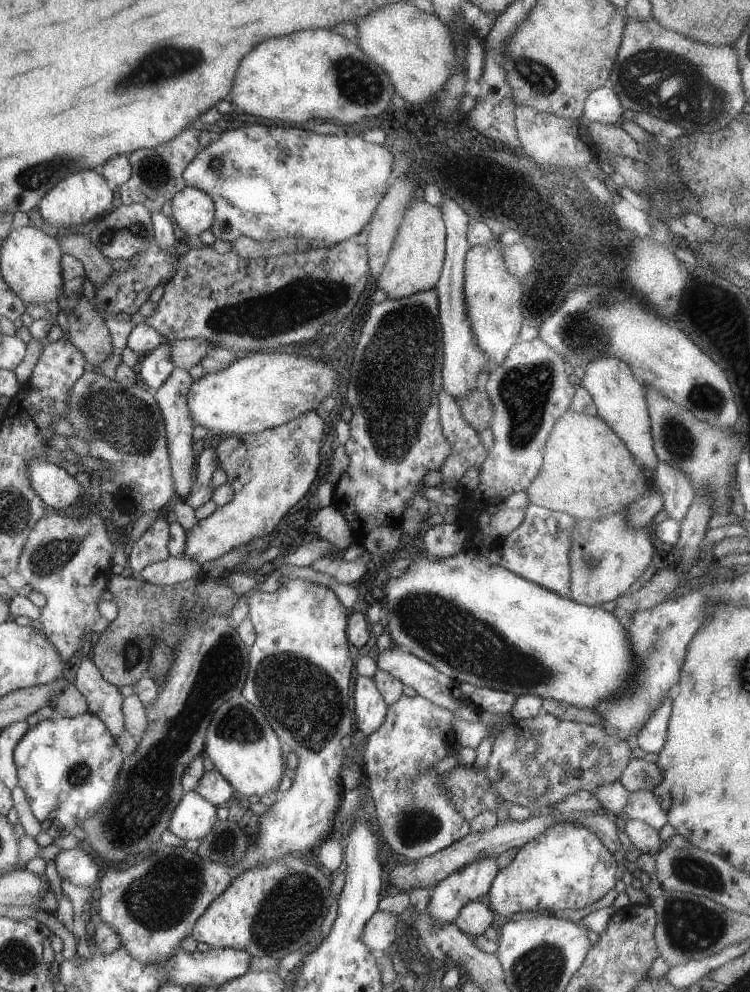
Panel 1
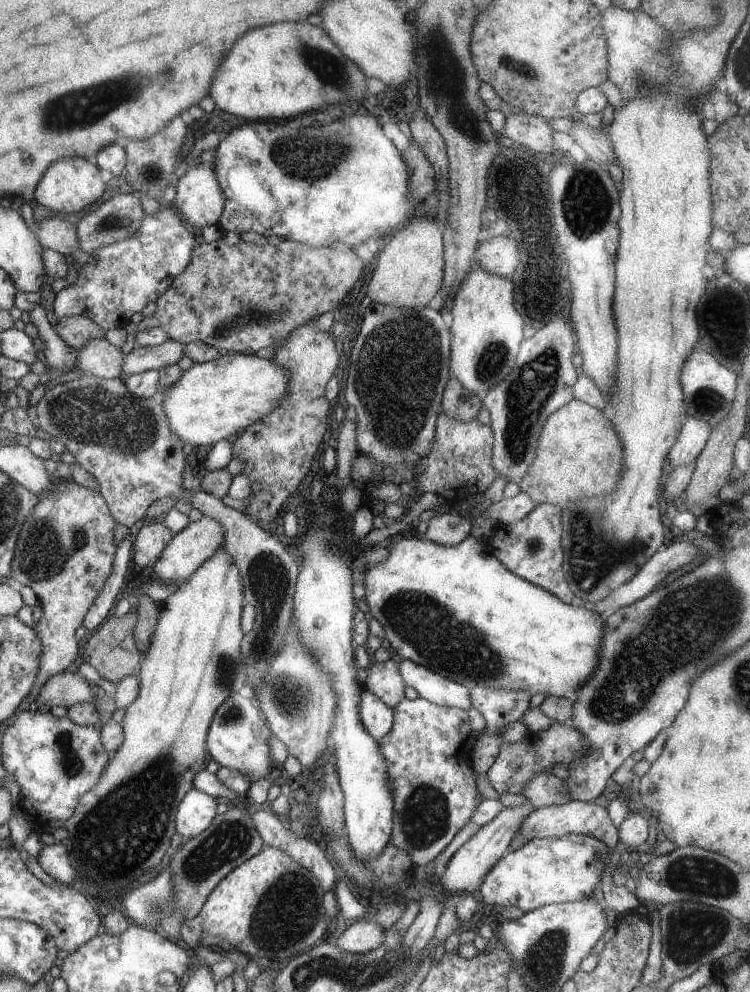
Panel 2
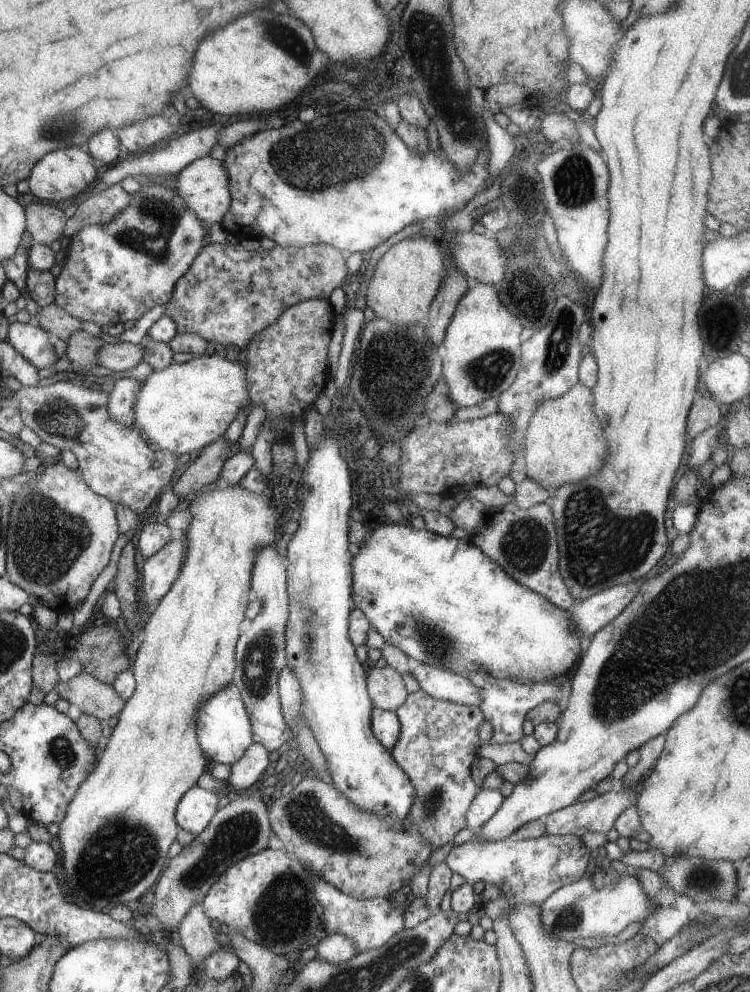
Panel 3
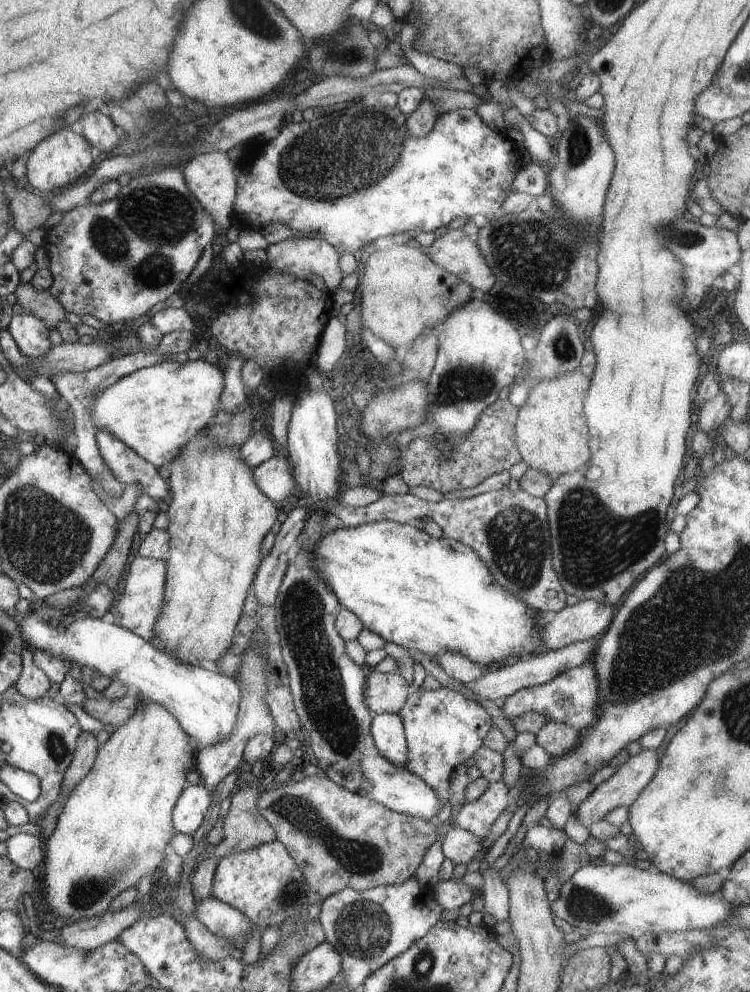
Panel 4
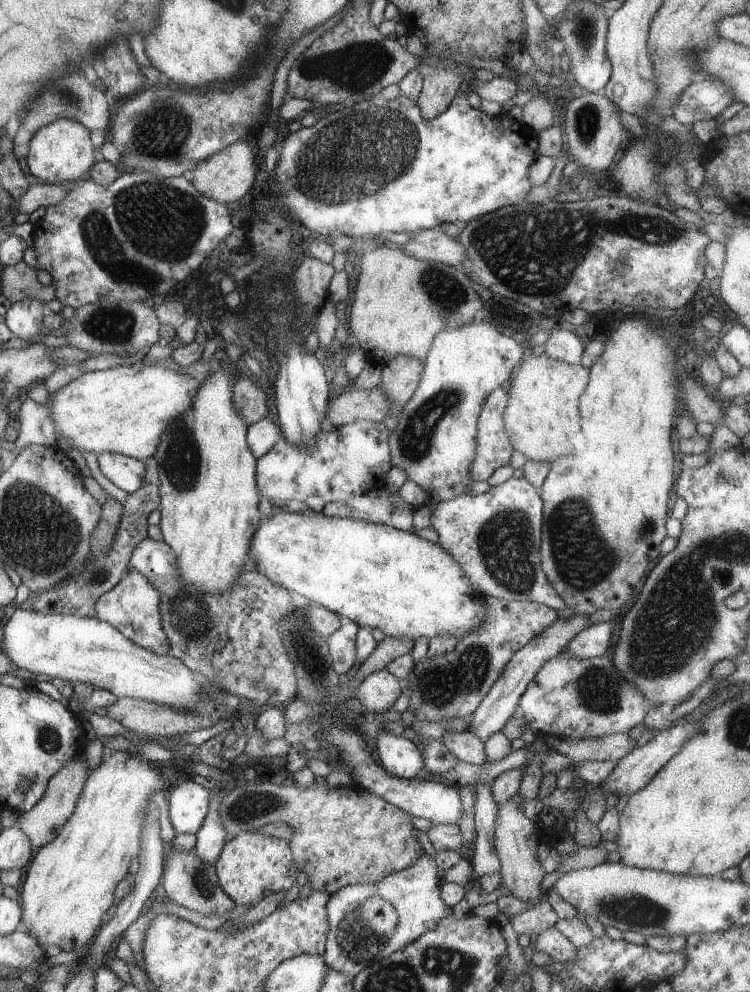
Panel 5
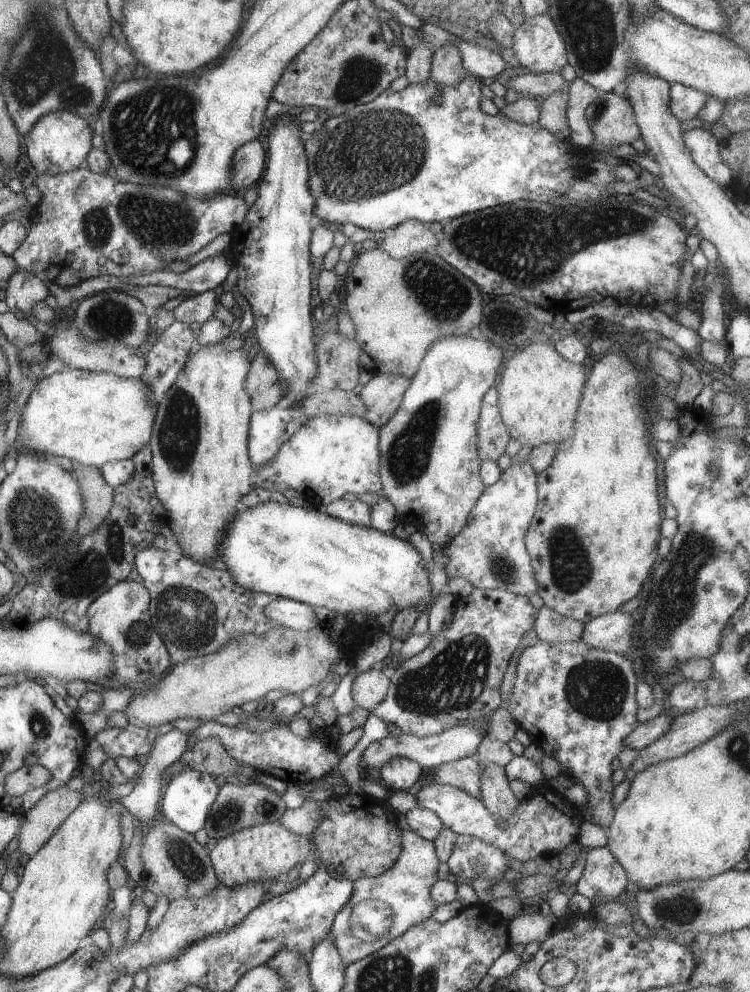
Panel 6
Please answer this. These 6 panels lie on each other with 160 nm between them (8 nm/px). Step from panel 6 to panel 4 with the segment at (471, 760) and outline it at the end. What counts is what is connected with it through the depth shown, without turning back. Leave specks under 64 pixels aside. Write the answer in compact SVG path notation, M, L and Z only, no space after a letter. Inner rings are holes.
M485 866L480 870L485 880L482 890L483 911L492 914L496 919L496 924L504 922L509 917L509 890L500 880L500 871L492 871Z

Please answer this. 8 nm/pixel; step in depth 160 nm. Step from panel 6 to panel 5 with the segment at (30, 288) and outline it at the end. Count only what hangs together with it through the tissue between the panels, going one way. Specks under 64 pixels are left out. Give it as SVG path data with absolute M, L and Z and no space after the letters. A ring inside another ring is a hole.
M28 299L15 303L7 310L5 323L14 337L32 340L34 336L41 334L43 317L46 313L47 308L44 303L36 299Z

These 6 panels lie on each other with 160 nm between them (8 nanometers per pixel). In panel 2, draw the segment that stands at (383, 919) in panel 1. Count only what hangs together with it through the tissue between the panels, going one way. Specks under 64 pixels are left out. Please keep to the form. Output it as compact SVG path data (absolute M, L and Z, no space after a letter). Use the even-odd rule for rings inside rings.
M357 920L336 940L336 946L346 952L363 955L384 944L386 930L377 922Z

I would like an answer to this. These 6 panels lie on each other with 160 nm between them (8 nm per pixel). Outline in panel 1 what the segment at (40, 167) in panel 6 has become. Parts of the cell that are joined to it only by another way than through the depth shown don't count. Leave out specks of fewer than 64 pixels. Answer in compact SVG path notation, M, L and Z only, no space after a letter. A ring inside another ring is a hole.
M96 170L80 171L73 173L72 176L64 177L54 188L44 195L42 202L38 207L40 216L51 224L62 228L70 228L70 226L78 226L78 224L87 224L94 218L101 218L112 210L112 200L114 192L108 188L106 178L98 176Z

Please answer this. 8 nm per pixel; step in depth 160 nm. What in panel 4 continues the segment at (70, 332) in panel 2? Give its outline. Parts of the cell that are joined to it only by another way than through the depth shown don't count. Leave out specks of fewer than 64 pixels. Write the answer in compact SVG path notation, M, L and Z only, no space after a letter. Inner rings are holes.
M20 282L14 293L23 312L43 320L53 334L56 332L57 324L67 320L65 308L49 291L37 291L31 282L26 284Z

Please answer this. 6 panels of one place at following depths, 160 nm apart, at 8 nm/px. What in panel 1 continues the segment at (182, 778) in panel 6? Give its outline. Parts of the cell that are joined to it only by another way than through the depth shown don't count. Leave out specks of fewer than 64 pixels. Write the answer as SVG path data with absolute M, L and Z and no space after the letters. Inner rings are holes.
M194 791L184 793L167 829L180 838L182 843L202 840L217 823L216 807Z

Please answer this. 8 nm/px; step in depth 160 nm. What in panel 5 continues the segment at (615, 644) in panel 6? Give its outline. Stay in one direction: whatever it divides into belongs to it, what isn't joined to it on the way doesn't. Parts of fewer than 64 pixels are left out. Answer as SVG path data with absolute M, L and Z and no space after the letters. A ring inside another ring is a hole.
M611 621L592 623L572 638L564 650L565 654L580 660L609 654L612 626Z

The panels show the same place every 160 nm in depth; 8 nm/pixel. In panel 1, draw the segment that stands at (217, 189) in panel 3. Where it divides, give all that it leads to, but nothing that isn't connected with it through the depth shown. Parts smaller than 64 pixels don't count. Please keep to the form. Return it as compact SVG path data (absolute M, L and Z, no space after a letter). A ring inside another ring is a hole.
M185 186L171 198L172 220L184 234L199 235L215 224L215 201L203 190Z

